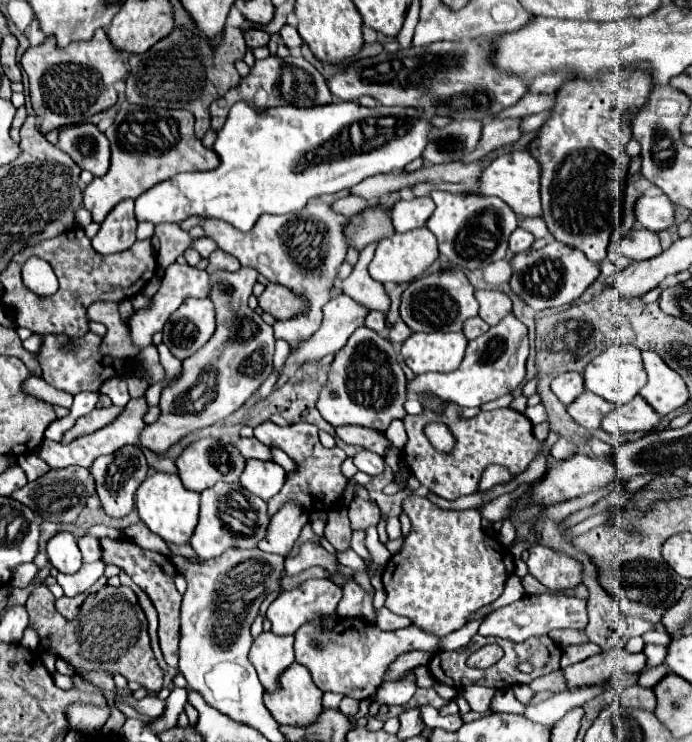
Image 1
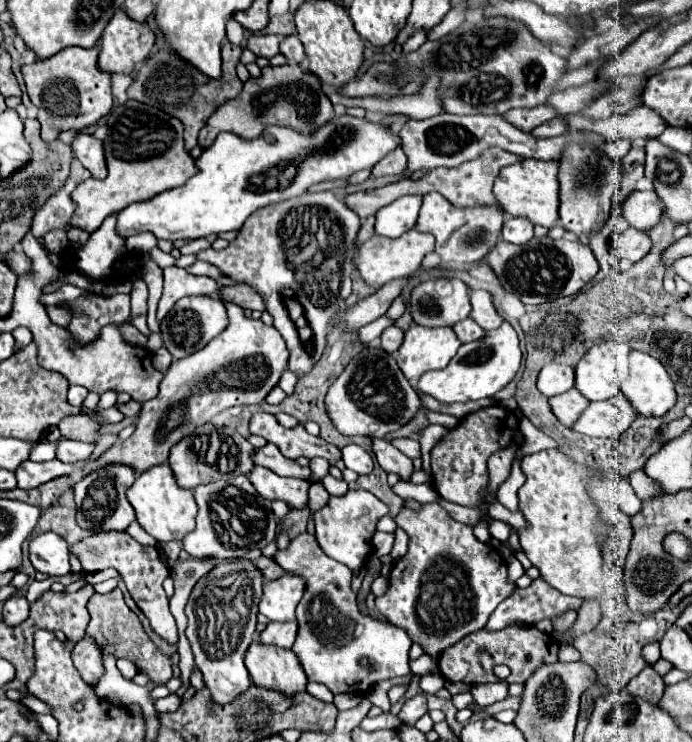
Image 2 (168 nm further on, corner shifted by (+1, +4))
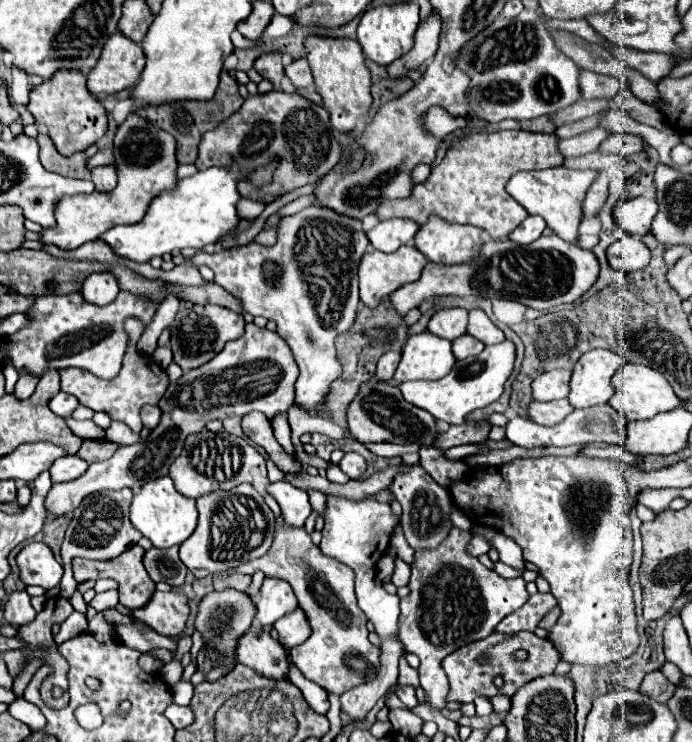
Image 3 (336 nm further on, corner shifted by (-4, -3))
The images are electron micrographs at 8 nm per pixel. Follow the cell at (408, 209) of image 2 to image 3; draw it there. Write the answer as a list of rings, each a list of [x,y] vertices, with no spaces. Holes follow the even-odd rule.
[[[384,220],[374,226],[366,236],[376,250],[390,254],[404,244],[412,244],[416,232],[418,226],[412,224],[412,220]]]

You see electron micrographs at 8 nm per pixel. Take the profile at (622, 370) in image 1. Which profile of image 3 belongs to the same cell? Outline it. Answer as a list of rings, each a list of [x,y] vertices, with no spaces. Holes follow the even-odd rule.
[[[592,350],[580,356],[572,370],[568,402],[574,408],[590,408],[612,398],[610,378],[622,366],[622,356],[608,350]]]

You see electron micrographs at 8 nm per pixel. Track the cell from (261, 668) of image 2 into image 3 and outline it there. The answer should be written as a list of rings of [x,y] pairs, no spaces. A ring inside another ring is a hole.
[[[252,624],[250,630],[238,638],[236,658],[240,664],[274,680],[284,680],[288,674],[286,650],[260,624]]]

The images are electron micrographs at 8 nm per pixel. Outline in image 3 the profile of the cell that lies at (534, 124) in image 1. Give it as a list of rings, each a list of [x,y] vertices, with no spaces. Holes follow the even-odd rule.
[[[580,68],[580,88],[584,88],[584,98],[608,98],[614,100],[618,94],[620,80],[614,80],[614,76],[600,76],[590,70]]]

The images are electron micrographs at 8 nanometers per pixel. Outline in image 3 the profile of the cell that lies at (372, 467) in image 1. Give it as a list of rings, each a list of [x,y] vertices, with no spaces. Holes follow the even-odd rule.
[[[354,452],[344,454],[344,458],[340,460],[338,466],[340,466],[340,470],[342,470],[344,474],[348,474],[352,480],[360,478],[360,476],[366,472],[366,460],[364,460],[360,454],[354,454]]]

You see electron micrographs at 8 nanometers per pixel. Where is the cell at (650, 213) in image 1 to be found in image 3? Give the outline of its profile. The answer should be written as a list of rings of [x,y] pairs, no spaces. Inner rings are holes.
[[[624,198],[618,202],[618,206],[614,208],[614,220],[616,224],[630,236],[634,238],[642,238],[644,234],[650,232],[650,224],[654,220],[658,212],[658,204],[656,200],[648,200],[648,198]]]

